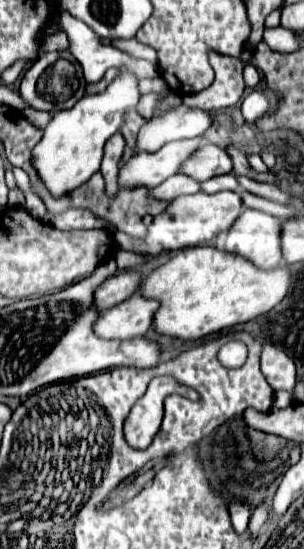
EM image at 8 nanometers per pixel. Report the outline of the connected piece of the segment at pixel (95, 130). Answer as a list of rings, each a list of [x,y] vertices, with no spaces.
[[[120,66],[118,76],[108,84],[104,92],[86,94],[82,100],[78,100],[78,104],[74,104],[74,108],[56,112],[52,116],[42,140],[34,146],[34,168],[38,168],[38,174],[54,196],[68,194],[70,190],[88,182],[90,176],[100,170],[104,144],[122,130],[126,114],[136,108],[142,96],[138,82],[140,78],[134,72],[130,72],[126,66]]]

